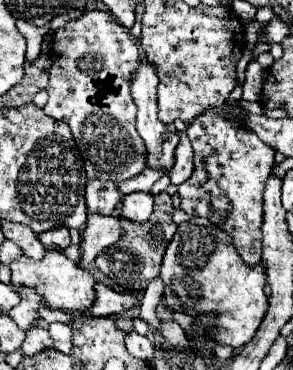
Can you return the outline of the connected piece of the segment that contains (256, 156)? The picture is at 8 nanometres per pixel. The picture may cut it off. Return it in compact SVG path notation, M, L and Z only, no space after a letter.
M211 113L199 115L193 125L187 127L187 137L195 153L195 171L179 185L181 209L191 217L205 217L215 227L223 229L233 239L245 265L259 265L263 253L263 189L275 165L275 149L263 145L263 141L243 129L243 125L231 123L225 117L213 119Z

